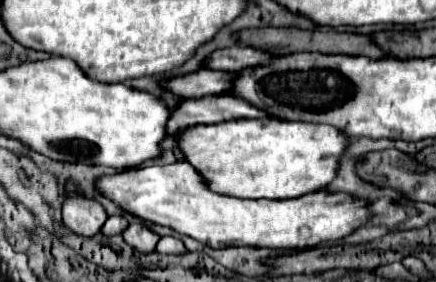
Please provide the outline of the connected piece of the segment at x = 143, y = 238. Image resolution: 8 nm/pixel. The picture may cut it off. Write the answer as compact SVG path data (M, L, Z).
M132 223L124 233L122 233L124 241L138 253L154 253L156 243L158 243L158 235L152 233L144 223Z

